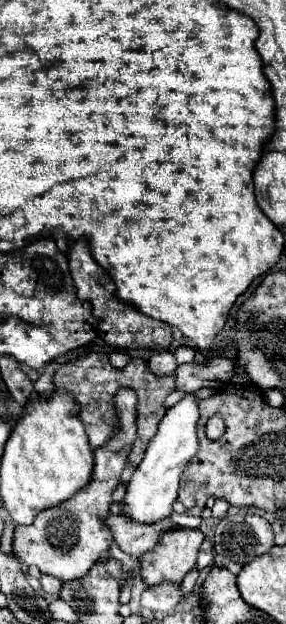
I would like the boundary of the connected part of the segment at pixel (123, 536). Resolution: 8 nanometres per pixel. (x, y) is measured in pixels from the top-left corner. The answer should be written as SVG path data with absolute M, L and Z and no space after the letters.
M112 515L108 519L108 525L112 529L116 545L124 553L134 557L142 557L148 549L156 545L156 541L160 541L160 537L166 531L172 531L178 527L170 519L158 521L156 525L136 525L136 521L128 521L124 515Z

